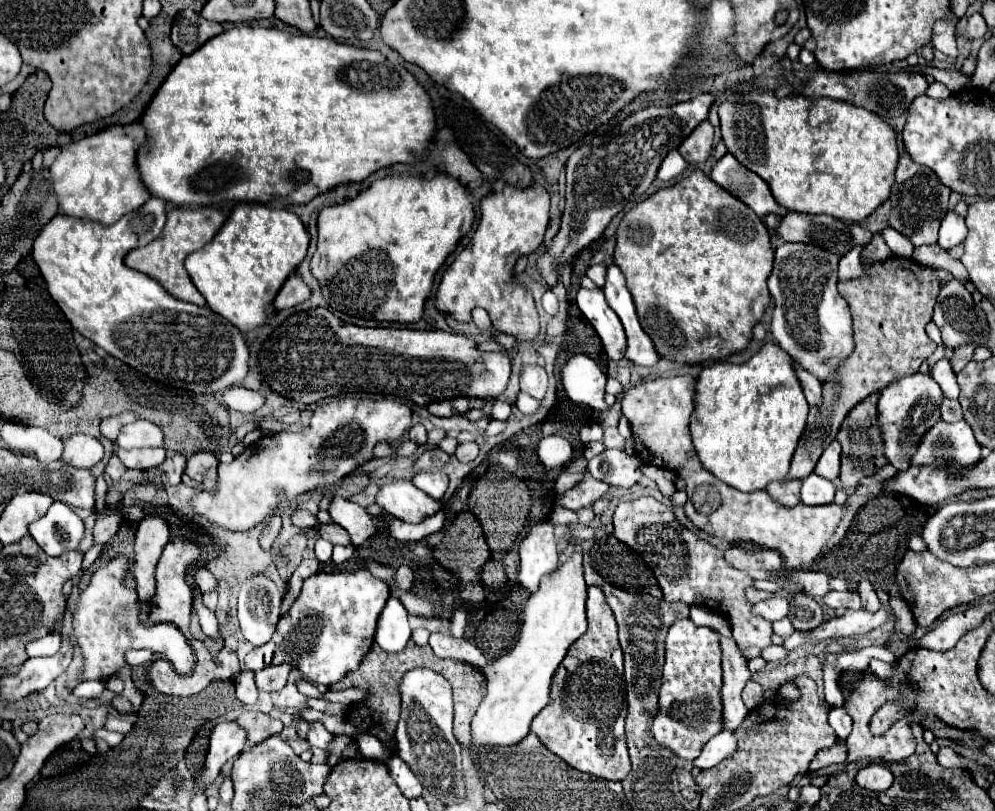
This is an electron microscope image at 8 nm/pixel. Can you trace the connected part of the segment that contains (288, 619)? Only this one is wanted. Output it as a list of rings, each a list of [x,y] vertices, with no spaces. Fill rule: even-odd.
[[[367,569],[355,573],[317,573],[305,579],[299,597],[279,619],[271,641],[245,657],[245,667],[259,671],[271,665],[289,663],[299,669],[303,679],[329,687],[355,669],[371,649],[377,619],[389,595],[387,585]]]

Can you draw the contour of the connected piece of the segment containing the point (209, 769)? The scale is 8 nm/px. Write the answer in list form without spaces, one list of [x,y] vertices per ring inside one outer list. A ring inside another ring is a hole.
[[[231,721],[231,723],[215,725],[213,731],[211,731],[211,739],[209,739],[205,771],[195,777],[201,785],[201,789],[211,785],[217,779],[225,761],[239,755],[245,749],[245,745],[247,745],[245,743],[245,733],[237,723]]]

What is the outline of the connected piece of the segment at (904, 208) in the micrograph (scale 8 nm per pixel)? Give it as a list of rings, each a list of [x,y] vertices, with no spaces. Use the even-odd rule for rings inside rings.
[[[907,153],[899,159],[897,173],[895,173],[895,183],[891,189],[891,213],[889,213],[889,227],[905,235],[913,247],[921,245],[931,245],[937,243],[937,233],[939,225],[949,213],[949,189],[937,179],[937,175],[925,167],[915,163]]]

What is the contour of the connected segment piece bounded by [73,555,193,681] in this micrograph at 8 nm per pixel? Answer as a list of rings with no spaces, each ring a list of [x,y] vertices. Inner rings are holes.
[[[120,555],[113,558],[103,569],[97,569],[87,589],[81,591],[77,605],[73,609],[73,641],[83,655],[83,667],[79,681],[89,679],[109,679],[117,671],[121,671],[125,661],[125,651],[129,649],[151,649],[161,653],[171,661],[175,671],[187,675],[193,667],[193,651],[187,641],[181,641],[179,629],[175,625],[143,625],[139,621],[139,597],[136,590],[127,589],[122,583],[121,572],[129,569],[130,558]],[[125,607],[127,623],[121,625],[121,617],[117,617],[117,609]]]

